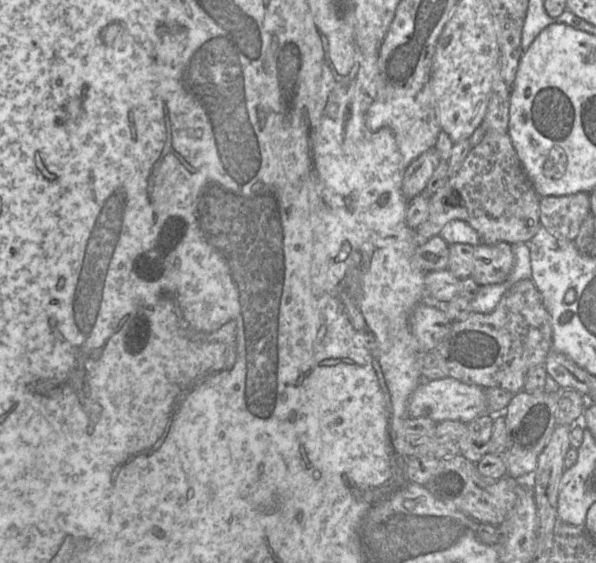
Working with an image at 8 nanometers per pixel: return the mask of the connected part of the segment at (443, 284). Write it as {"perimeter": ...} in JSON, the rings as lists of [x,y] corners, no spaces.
{"perimeter":[[[449,270],[425,272],[425,304],[436,306],[438,302],[448,302],[459,296],[462,282]]]}

